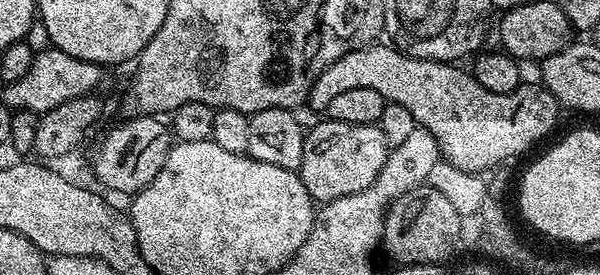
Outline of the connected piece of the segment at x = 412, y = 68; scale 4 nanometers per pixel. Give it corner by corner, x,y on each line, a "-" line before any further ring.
371,43
356,51
348,51
348,55
340,55
336,63
324,67
324,71
314,78
308,98
309,108
324,111
336,95
343,91
352,91
352,87
372,87
372,91
380,91
380,95
391,105
408,107
412,111
415,122
427,129
436,139
441,160
452,167
460,167
465,173
485,174
493,165
501,161
510,161
521,153
526,153
537,141
542,141
554,129
558,121
560,106
541,84
523,83
516,91
496,95
496,91
488,91
488,87
480,87
480,83
469,72
466,73
454,63
445,61
425,61
419,57
410,57
393,44

